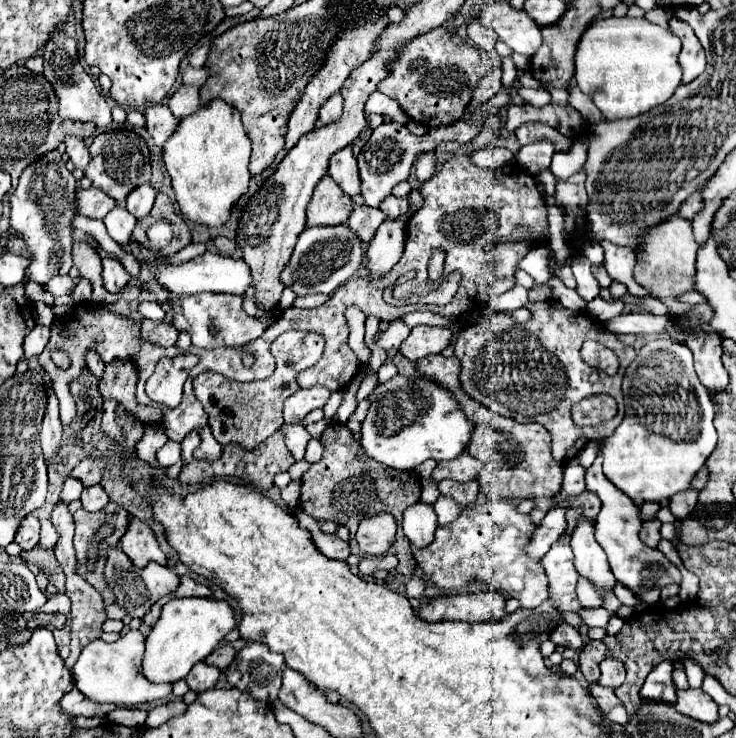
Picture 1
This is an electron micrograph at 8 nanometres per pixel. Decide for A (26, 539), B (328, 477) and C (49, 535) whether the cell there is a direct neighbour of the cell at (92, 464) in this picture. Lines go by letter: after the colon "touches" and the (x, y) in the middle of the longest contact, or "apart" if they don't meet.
A: apart
B: apart
C: apart

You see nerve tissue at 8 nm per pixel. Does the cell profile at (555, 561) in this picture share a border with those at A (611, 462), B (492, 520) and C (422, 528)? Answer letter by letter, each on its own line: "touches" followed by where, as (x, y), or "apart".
A: apart
B: touches (547, 577)
C: apart

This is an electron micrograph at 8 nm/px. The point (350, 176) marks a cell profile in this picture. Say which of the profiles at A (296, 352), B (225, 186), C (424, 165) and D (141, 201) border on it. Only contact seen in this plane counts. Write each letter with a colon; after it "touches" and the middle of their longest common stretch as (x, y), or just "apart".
A: apart
B: apart
C: apart
D: apart

